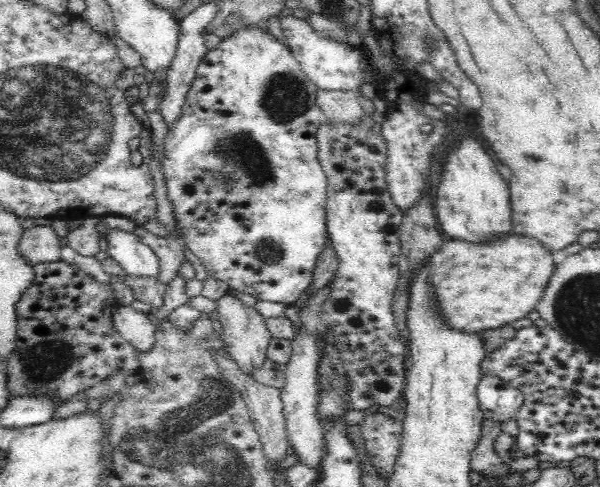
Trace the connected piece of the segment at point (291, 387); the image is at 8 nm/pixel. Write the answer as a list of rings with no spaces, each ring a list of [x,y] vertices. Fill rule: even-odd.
[[[336,271],[332,280],[321,289],[318,289],[309,299],[305,300],[305,304],[297,310],[298,318],[301,325],[297,327],[295,336],[292,338],[292,355],[289,362],[286,362],[285,383],[279,389],[281,400],[283,401],[283,414],[285,419],[285,427],[287,441],[292,446],[293,454],[297,456],[297,463],[305,463],[311,469],[318,470],[321,468],[324,446],[324,430],[321,420],[318,418],[318,374],[317,366],[320,360],[320,333],[325,328],[321,324],[321,306],[329,298],[331,294],[331,286],[333,286]]]

